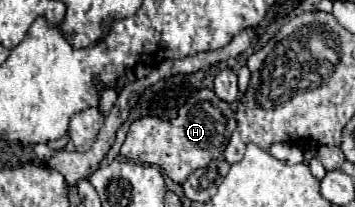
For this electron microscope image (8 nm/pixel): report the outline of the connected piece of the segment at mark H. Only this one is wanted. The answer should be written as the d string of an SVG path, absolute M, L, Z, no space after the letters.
M203 88L193 92L181 106L179 114L171 120L147 114L129 126L125 144L121 146L121 156L127 160L137 160L141 164L159 166L173 182L181 184L193 170L205 168L209 162L217 160L231 132L235 130L235 112L231 106L215 96L213 90Z

